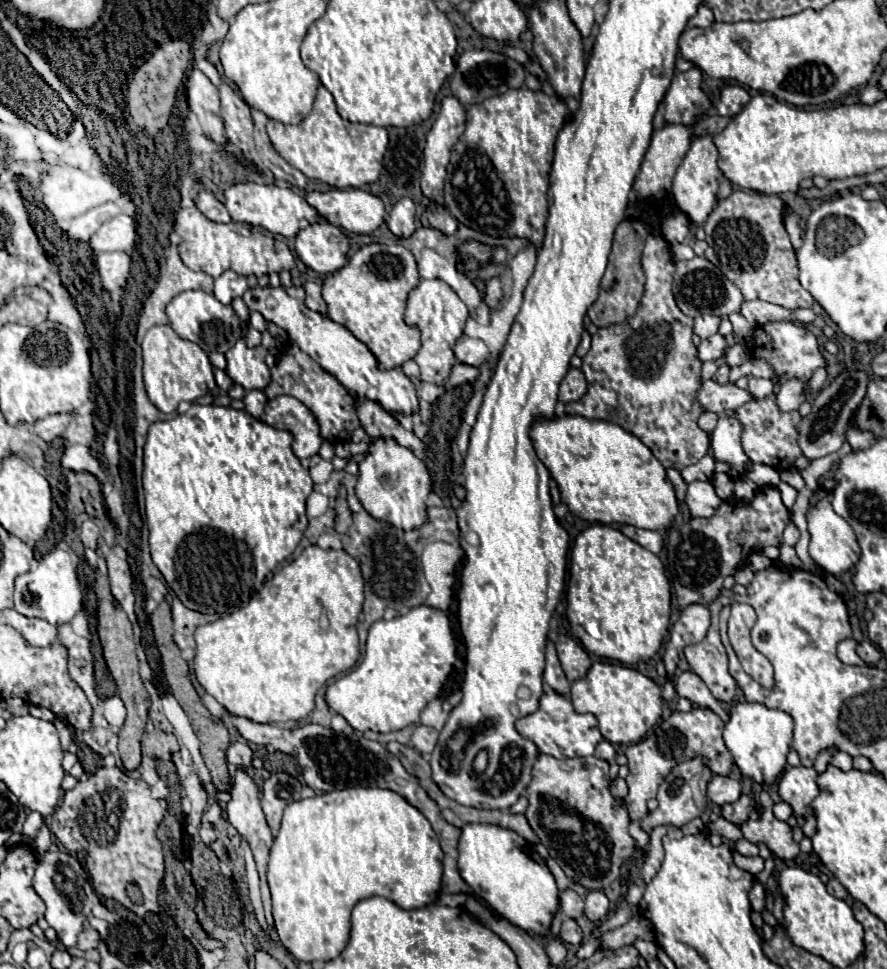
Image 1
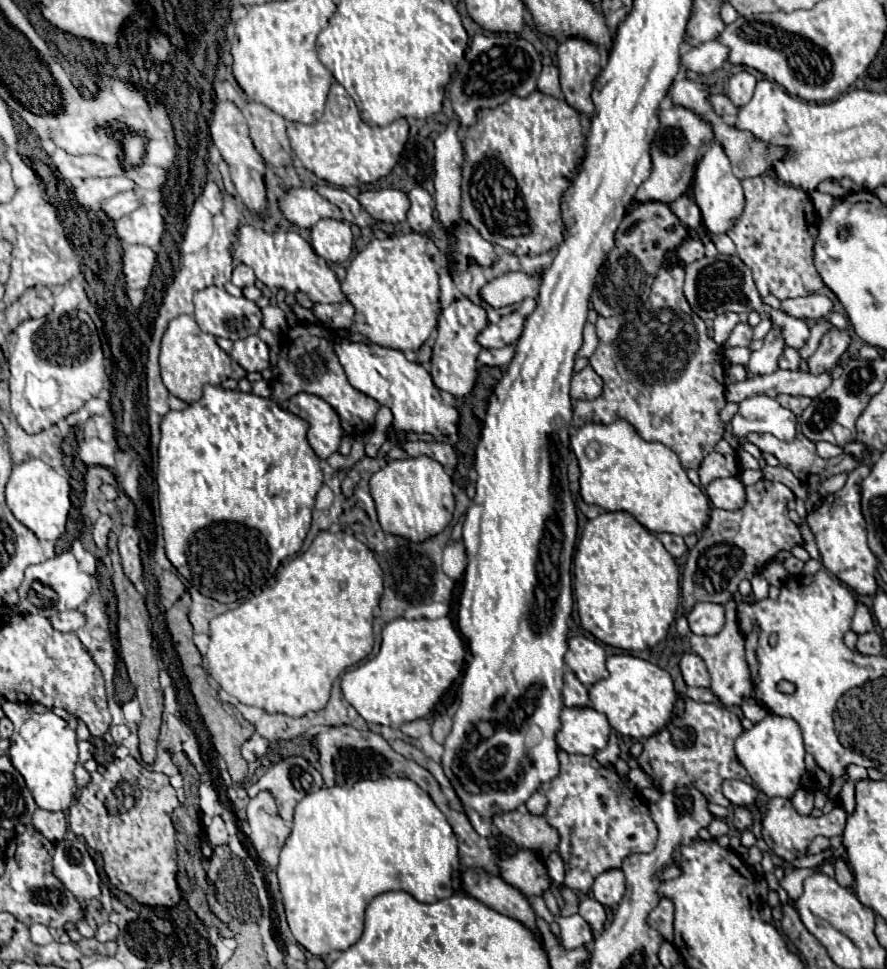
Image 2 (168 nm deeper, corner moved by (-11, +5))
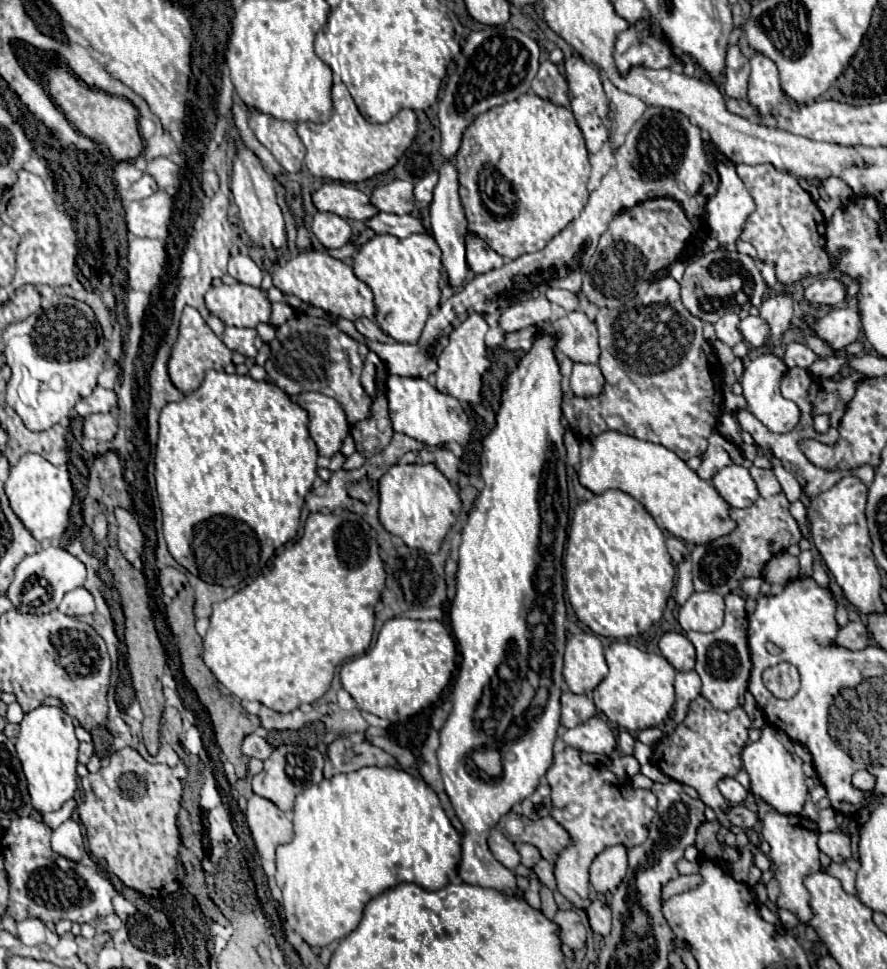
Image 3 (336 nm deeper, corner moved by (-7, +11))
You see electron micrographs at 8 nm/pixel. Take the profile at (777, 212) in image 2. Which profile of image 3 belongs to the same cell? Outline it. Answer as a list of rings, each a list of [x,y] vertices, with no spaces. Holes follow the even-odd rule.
[[[737,165],[737,175],[757,205],[743,225],[741,241],[755,247],[759,261],[775,267],[777,281],[783,287],[805,277],[825,277],[831,271],[825,255],[825,217],[811,195],[801,189],[797,177],[777,171],[773,165]]]

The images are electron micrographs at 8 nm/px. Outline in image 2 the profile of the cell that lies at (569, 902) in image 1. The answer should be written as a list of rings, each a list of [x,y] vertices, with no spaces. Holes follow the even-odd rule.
[[[583,897],[579,903],[579,915],[591,925],[593,931],[603,931],[605,923],[607,923],[607,913],[605,907],[593,899],[593,897]]]

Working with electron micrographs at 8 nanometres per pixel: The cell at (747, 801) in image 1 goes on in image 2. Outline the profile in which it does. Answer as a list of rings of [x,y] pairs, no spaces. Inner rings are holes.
[[[735,807],[733,824],[739,831],[745,831],[753,825],[753,815],[747,807]]]

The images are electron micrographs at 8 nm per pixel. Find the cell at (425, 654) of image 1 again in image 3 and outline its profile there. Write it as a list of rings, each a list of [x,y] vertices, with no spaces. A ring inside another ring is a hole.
[[[393,617],[381,627],[373,649],[341,667],[341,685],[361,711],[392,722],[405,721],[439,699],[443,689],[455,677],[455,655],[454,638],[441,621]]]

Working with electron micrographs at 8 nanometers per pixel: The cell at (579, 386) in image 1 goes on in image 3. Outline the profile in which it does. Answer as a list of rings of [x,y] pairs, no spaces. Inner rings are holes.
[[[575,363],[571,373],[571,391],[577,397],[595,397],[601,393],[605,377],[597,365]]]

